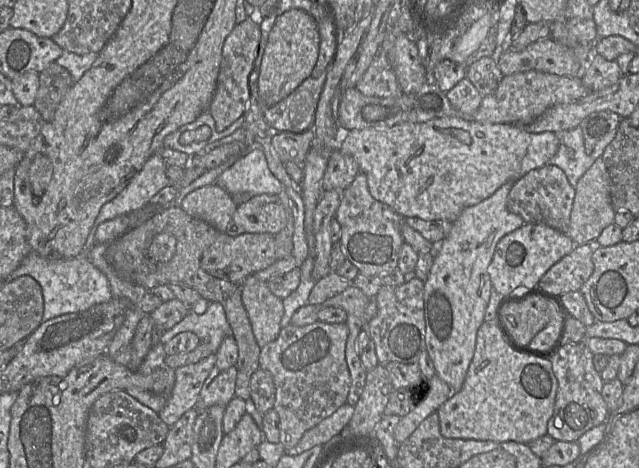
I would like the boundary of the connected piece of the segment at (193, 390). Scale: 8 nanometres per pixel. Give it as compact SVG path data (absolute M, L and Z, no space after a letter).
M211 354L197 363L175 369L175 383L167 401L158 415L169 427L196 406L202 386L216 366L216 356Z

